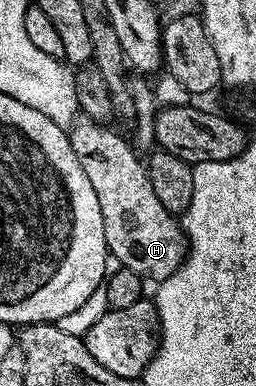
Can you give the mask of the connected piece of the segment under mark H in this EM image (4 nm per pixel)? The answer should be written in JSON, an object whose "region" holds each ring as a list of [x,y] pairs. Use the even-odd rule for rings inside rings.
{"region":[[[89,119],[75,120],[68,136],[92,191],[100,199],[104,219],[104,239],[111,258],[138,277],[161,283],[179,269],[188,256],[186,234],[179,218],[169,213],[156,199],[147,166],[137,157],[135,146],[105,124]],[[135,153],[135,154],[134,154]]]}

